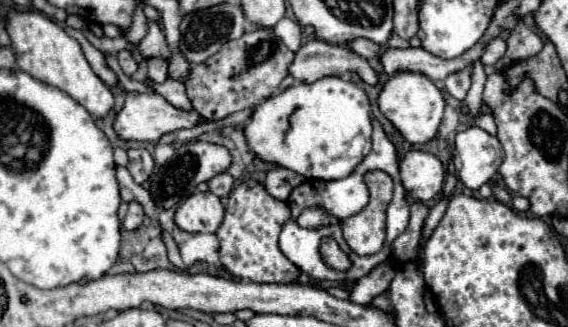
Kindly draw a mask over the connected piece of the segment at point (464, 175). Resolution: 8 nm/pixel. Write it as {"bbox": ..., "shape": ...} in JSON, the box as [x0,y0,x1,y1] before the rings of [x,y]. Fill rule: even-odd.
{"bbox":[456,127,502,189],"shape":[[[470,127],[456,135],[456,159],[460,161],[460,171],[458,171],[460,181],[468,189],[480,189],[486,181],[490,181],[496,175],[502,163],[502,145],[496,137],[488,135],[484,129]]]}

